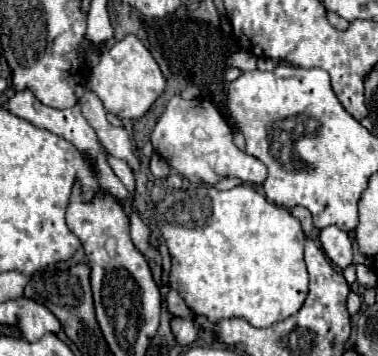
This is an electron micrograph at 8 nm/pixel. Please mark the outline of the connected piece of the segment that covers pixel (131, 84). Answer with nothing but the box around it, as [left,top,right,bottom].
[87,34,165,118]

